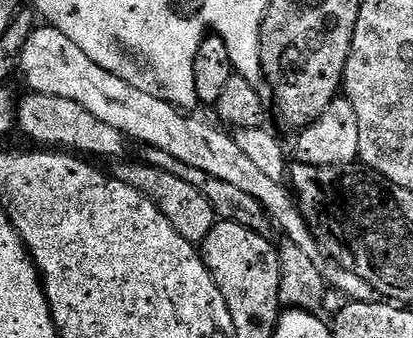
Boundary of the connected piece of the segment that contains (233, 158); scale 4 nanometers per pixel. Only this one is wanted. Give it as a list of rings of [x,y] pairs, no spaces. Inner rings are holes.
[[[48,24],[36,27],[30,35],[19,59],[19,70],[21,74],[23,72],[28,84],[26,87],[30,91],[72,99],[73,102],[84,106],[89,114],[96,115],[101,122],[120,130],[130,141],[137,140],[141,142],[140,145],[164,150],[167,154],[172,154],[173,158],[180,159],[185,165],[196,167],[210,177],[231,183],[245,194],[252,195],[265,206],[278,231],[284,232],[282,235],[300,247],[312,260],[313,266],[321,270],[324,280],[334,291],[336,288],[341,295],[347,296],[343,298],[351,302],[357,300],[372,302],[376,299],[377,293],[373,290],[373,286],[369,286],[369,282],[357,278],[355,272],[345,270],[324,252],[316,233],[312,232],[310,224],[303,217],[303,211],[299,209],[288,187],[262,173],[254,161],[242,153],[229,132],[227,134],[207,122],[193,118],[191,116],[194,115],[185,113],[167,100],[153,96],[143,88],[129,83],[128,80],[117,78],[115,74],[109,74],[104,67],[93,62],[75,42],[61,33],[61,30]]]

